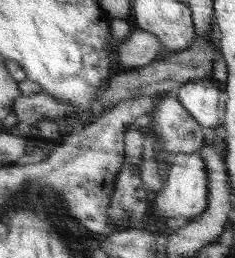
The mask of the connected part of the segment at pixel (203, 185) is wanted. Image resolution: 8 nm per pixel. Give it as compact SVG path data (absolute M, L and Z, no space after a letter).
M200 150L193 153L177 152L169 165L166 175L166 182L162 190L156 195L155 207L160 211L161 216L170 221L173 218L193 219L207 205L208 198L208 177L205 162L200 155Z

